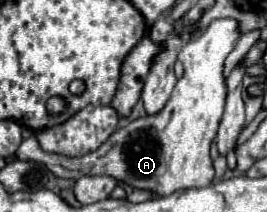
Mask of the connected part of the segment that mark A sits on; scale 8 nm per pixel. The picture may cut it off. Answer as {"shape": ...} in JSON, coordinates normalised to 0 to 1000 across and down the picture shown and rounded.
{"shape":[[[824,85],[794,94],[779,132],[757,142],[749,170],[719,179],[712,198],[689,208],[689,226],[667,255],[667,283],[689,302],[689,349],[659,387],[644,453],[614,519],[599,519],[577,547],[539,547],[479,594],[434,613],[360,717],[315,726],[315,736],[232,736],[232,726],[187,726],[150,698],[135,651],[97,651],[75,698],[60,708],[67,755],[120,755],[142,774],[165,774],[195,821],[217,840],[300,840],[315,821],[360,821],[360,830],[427,830],[449,858],[487,868],[494,887],[547,887],[569,896],[577,915],[629,925],[659,896],[689,887],[757,887],[779,877],[801,849],[801,792],[794,792],[794,745],[787,745],[787,679],[809,651],[809,613],[839,528],[839,481],[846,481],[846,368],[839,368],[839,283],[846,264],[876,236],[884,198],[899,179],[899,132],[876,85]]]}

